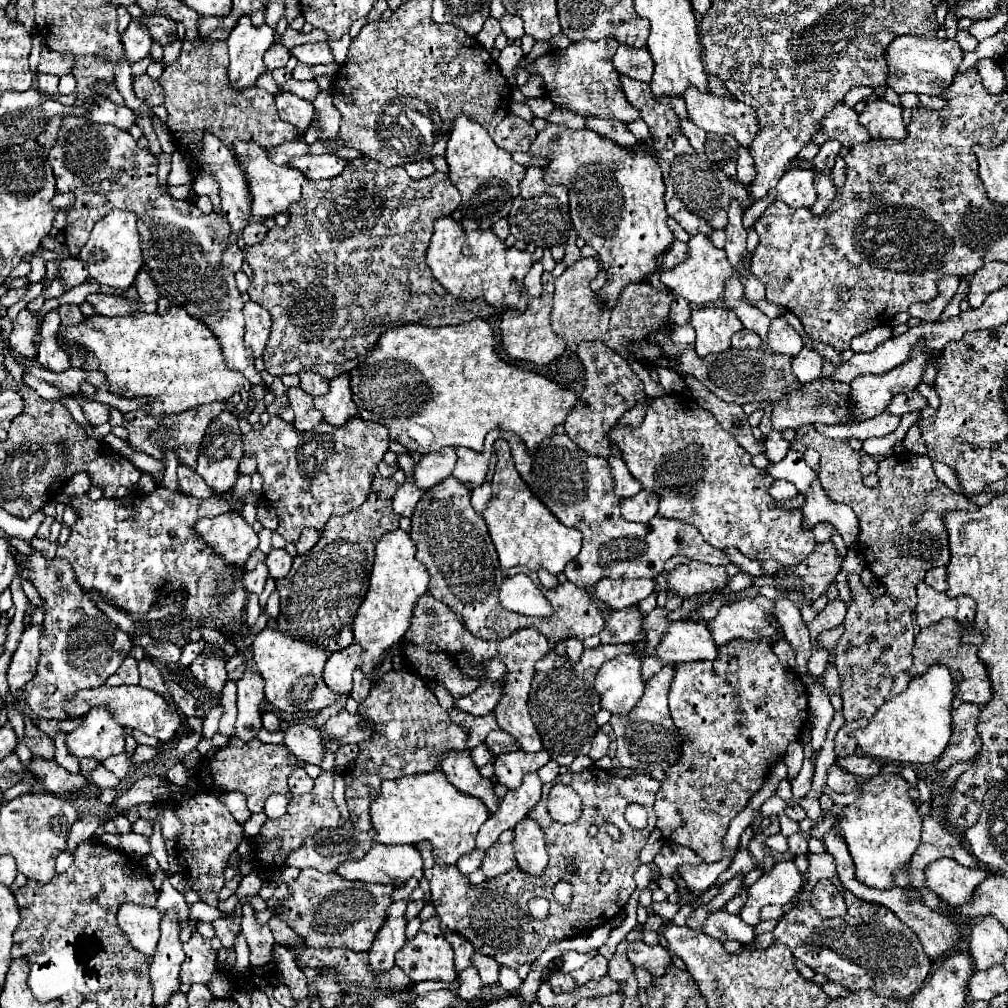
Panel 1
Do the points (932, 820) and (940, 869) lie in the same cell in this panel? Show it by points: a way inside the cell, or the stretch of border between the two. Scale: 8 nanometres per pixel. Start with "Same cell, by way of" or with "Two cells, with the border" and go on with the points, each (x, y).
Two cells, with the border (928, 890), (928, 886), (925, 884), (924, 871), (926, 865), (936, 861), (936, 859), (950, 858), (970, 869), (984, 867)

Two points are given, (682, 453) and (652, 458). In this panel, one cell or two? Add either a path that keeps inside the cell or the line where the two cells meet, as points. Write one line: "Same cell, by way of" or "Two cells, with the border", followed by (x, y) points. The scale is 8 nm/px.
Same cell, by way of (657, 460)

